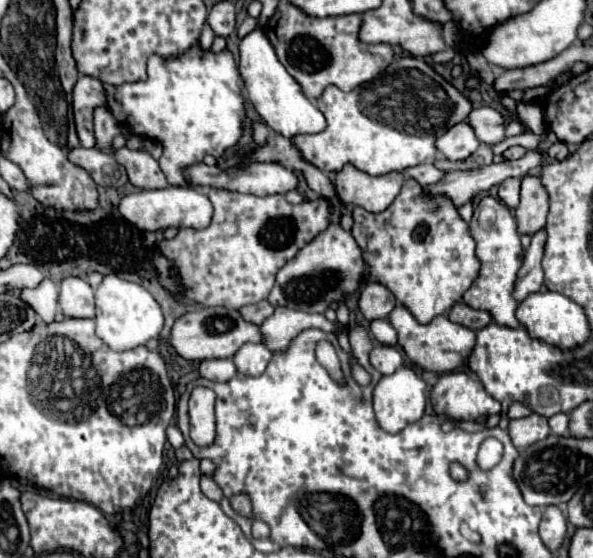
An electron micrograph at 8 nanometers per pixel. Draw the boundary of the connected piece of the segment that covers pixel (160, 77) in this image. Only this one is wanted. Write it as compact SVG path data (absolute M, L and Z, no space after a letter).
M194 46L174 60L150 56L146 82L106 86L106 96L110 112L122 126L164 146L158 162L172 186L188 186L184 182L184 166L202 162L204 154L222 156L242 134L246 100L240 90L236 62L228 50L212 54Z

